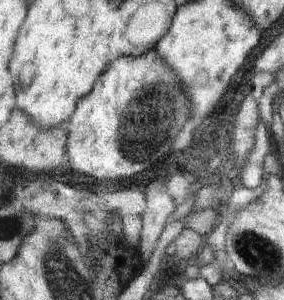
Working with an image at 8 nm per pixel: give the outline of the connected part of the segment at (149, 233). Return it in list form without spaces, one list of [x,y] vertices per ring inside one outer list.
[[[157,178],[145,187],[146,208],[140,214],[141,233],[138,248],[142,254],[145,264],[148,264],[162,230],[169,223],[168,218],[175,210],[174,201],[167,193],[166,179]]]

